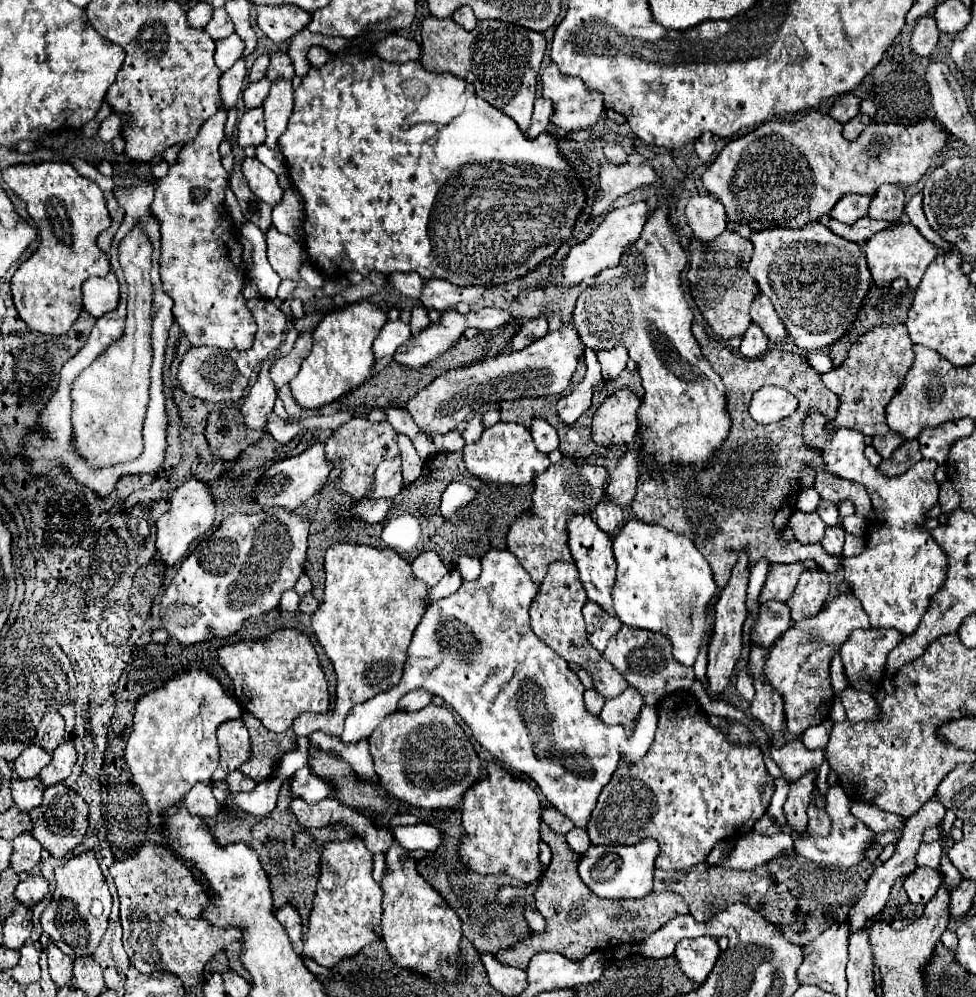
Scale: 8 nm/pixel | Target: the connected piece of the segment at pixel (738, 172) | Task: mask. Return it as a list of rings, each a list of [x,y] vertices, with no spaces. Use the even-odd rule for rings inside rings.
[[[811,111],[799,121],[767,121],[755,131],[733,139],[723,147],[717,159],[707,167],[701,181],[705,189],[717,197],[727,211],[727,219],[733,223],[745,223],[753,231],[769,227],[803,227],[805,223],[817,221],[829,213],[833,205],[847,193],[873,195],[879,185],[915,185],[925,173],[935,153],[949,143],[949,135],[933,121],[917,125],[895,125],[895,123],[871,123],[859,139],[847,141],[841,135],[841,123],[833,117]]]

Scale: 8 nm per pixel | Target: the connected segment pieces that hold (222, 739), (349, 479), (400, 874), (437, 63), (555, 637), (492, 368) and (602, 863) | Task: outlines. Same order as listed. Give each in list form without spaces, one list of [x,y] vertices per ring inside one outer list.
[[[241,719],[221,723],[217,727],[217,739],[221,747],[221,761],[213,773],[213,783],[223,781],[227,773],[239,769],[245,761],[249,761],[251,753],[251,739]]]
[[[361,417],[351,419],[343,423],[339,429],[335,429],[333,435],[325,441],[327,461],[331,461],[335,467],[341,467],[341,475],[335,491],[341,495],[347,495],[353,501],[365,499],[373,491],[373,473],[377,465],[399,453],[395,435],[397,431],[389,425],[389,421],[371,423],[369,419],[361,419]]]
[[[397,841],[385,853],[387,857],[387,873],[383,877],[383,939],[387,943],[387,951],[393,961],[401,967],[419,971],[429,979],[449,979],[461,973],[461,957],[459,957],[459,941],[461,921],[457,913],[447,905],[447,901],[417,873],[415,859],[407,857],[407,849],[403,849]]]
[[[427,17],[421,25],[421,65],[429,71],[449,71],[475,87],[475,93],[489,101],[493,107],[509,115],[523,131],[527,131],[535,87],[541,61],[545,57],[547,41],[543,33],[529,31],[525,27],[505,23],[499,19],[479,21],[477,29],[465,31],[451,17],[435,19]]]
[[[553,561],[541,583],[541,593],[535,597],[531,605],[531,611],[529,611],[531,627],[533,627],[533,633],[549,647],[553,647],[553,651],[559,653],[567,663],[583,667],[591,675],[595,689],[605,699],[613,699],[619,693],[623,693],[629,685],[625,677],[621,677],[621,673],[617,673],[617,669],[613,669],[613,665],[601,653],[597,653],[593,645],[589,645],[589,639],[585,633],[585,621],[581,615],[581,609],[587,601],[589,599],[585,597],[585,589],[577,577],[577,567],[573,563]]]
[[[573,327],[549,331],[545,337],[521,351],[513,351],[509,355],[501,353],[497,357],[437,377],[429,387],[419,391],[419,395],[407,403],[407,411],[411,413],[411,417],[415,417],[415,423],[423,427],[429,437],[433,437],[435,433],[457,429],[457,423],[465,421],[467,413],[483,404],[563,393],[565,387],[571,383],[583,349],[585,347],[581,345],[581,339],[577,337],[577,331]]]
[[[645,839],[635,845],[599,845],[599,847],[591,845],[579,861],[579,873],[583,883],[599,897],[607,899],[645,897],[653,889],[653,871],[657,853],[659,845],[653,839]]]

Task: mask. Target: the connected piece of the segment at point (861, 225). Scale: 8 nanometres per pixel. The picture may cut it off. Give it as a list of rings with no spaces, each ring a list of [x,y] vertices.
[[[863,217],[863,219],[855,221],[853,225],[845,225],[845,223],[839,223],[839,221],[835,221],[835,219],[831,219],[831,221],[827,223],[827,227],[829,227],[833,233],[841,235],[843,239],[855,241],[855,243],[865,243],[865,241],[869,241],[875,233],[885,231],[885,229],[891,227],[891,225],[895,225],[895,223],[875,221],[875,219],[871,219],[871,217]]]

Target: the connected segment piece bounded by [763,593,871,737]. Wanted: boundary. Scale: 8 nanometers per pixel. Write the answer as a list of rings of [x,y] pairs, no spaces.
[[[845,593],[831,599],[827,607],[821,609],[821,613],[815,617],[791,623],[791,627],[773,643],[773,649],[769,649],[769,657],[765,661],[763,675],[765,683],[773,685],[773,689],[783,697],[785,723],[791,735],[799,737],[805,733],[805,729],[829,719],[835,701],[829,681],[829,661],[855,629],[869,627],[869,617],[861,601],[857,601],[853,593]]]

